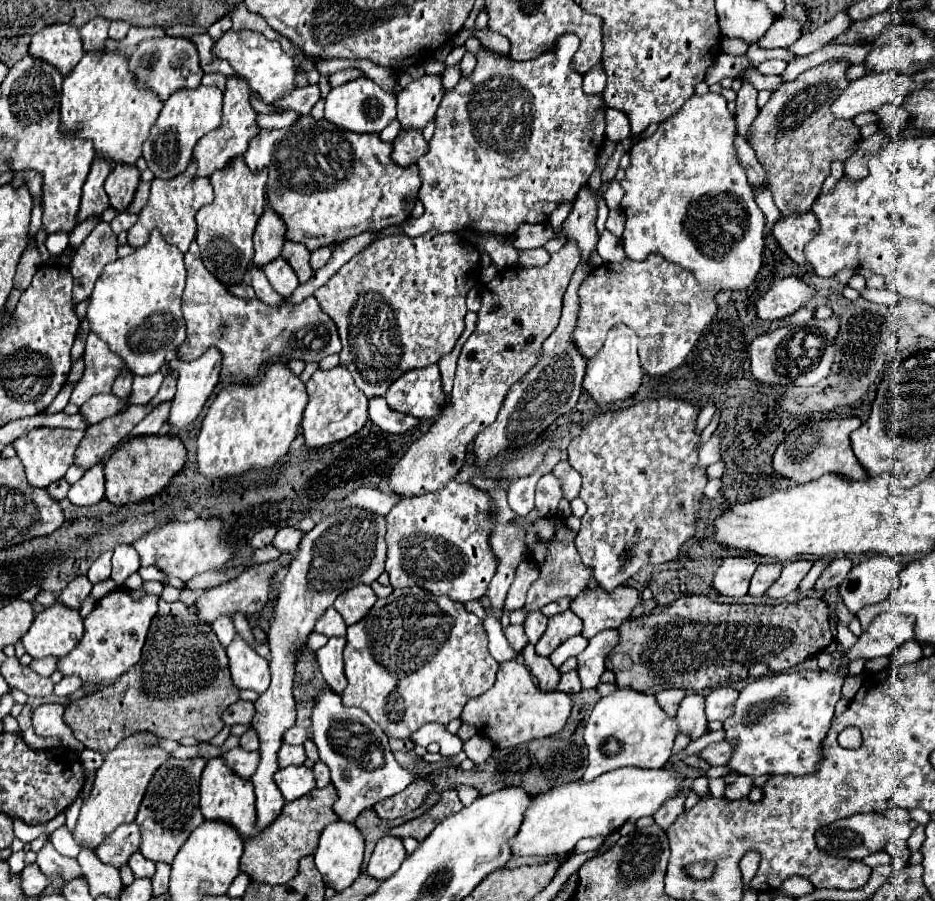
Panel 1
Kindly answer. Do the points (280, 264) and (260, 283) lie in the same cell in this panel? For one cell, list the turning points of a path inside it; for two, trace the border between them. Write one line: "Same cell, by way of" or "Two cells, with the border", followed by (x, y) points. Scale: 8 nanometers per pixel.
Two cells, with the border (263, 269), (263, 273), (266, 273), (272, 288), (287, 299)

